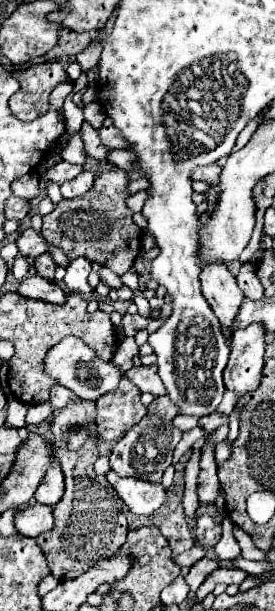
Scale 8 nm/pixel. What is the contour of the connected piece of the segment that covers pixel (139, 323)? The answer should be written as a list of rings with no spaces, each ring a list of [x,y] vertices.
[[[124,314],[124,316],[122,316],[122,328],[124,328],[124,332],[126,332],[128,336],[134,336],[136,330],[146,328],[146,324],[148,324],[146,318],[140,316],[140,314]]]

